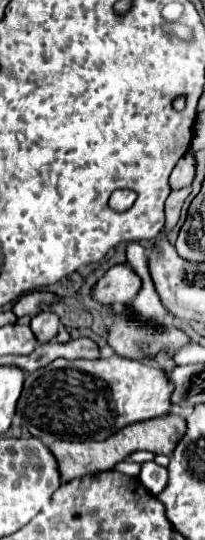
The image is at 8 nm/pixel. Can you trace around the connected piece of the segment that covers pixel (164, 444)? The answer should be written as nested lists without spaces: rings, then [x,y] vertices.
[[[172,413],[172,415],[166,415],[166,417],[156,417],[156,419],[132,423],[128,427],[124,427],[124,431],[118,431],[116,435],[108,437],[106,441],[76,441],[76,443],[56,441],[54,445],[50,445],[50,451],[56,455],[56,459],[60,463],[62,481],[70,481],[74,477],[82,477],[82,475],[88,475],[88,473],[112,469],[116,463],[124,461],[134,451],[152,451],[156,455],[160,455],[160,453],[162,455],[172,455],[176,443],[184,435],[184,431],[186,431],[184,417]]]

